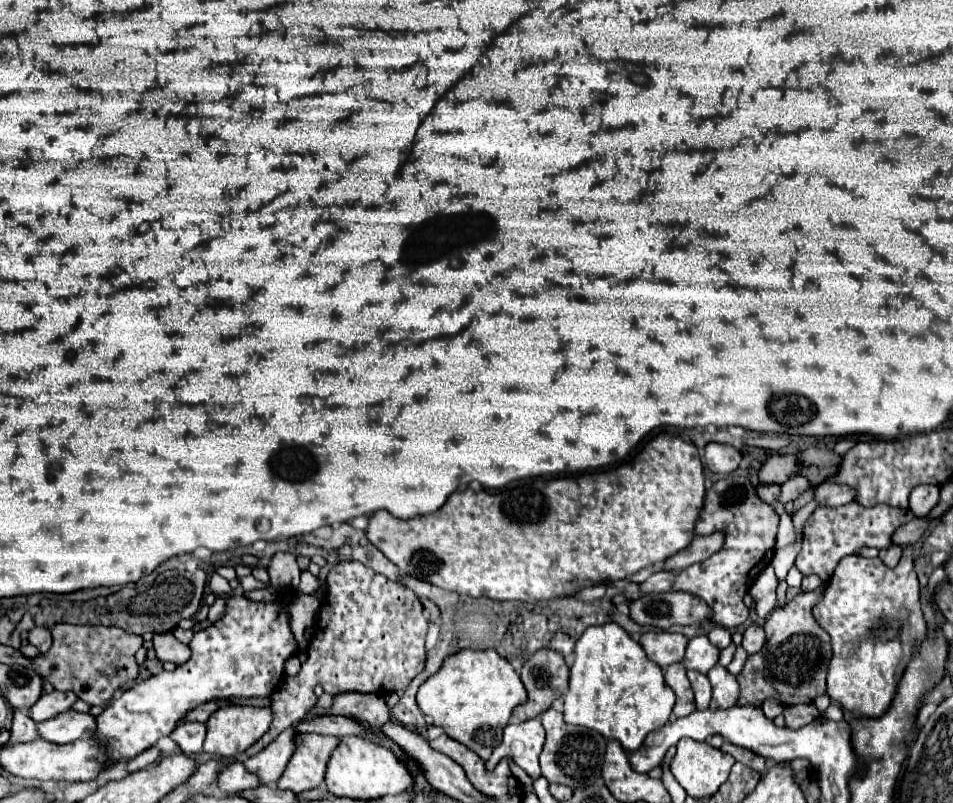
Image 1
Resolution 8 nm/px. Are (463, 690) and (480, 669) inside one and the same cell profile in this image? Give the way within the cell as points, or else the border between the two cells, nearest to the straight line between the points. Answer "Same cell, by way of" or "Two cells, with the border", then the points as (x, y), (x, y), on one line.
Same cell, by way of (473, 682)

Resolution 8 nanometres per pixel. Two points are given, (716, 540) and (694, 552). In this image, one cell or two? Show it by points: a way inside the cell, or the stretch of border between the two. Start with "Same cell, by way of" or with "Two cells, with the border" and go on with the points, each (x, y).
Same cell, by way of (703, 542)

